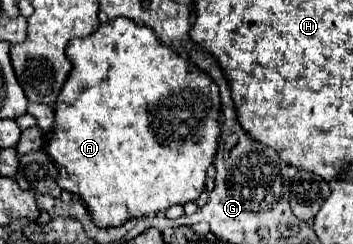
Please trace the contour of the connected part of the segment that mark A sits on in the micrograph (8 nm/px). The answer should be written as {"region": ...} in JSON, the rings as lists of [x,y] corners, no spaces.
{"region":[[[118,16],[116,20],[110,20],[106,24],[102,24],[94,34],[86,36],[86,38],[74,38],[68,48],[66,54],[72,62],[72,72],[60,92],[60,98],[56,100],[56,130],[50,134],[48,140],[48,154],[54,158],[58,166],[58,184],[62,190],[68,190],[72,194],[80,194],[82,200],[86,202],[90,216],[94,220],[96,226],[100,228],[108,228],[108,226],[122,226],[126,220],[130,218],[140,218],[140,216],[152,216],[160,210],[166,210],[170,206],[176,204],[186,204],[190,200],[196,200],[204,188],[206,188],[206,170],[208,166],[214,162],[216,158],[216,150],[220,144],[220,112],[222,112],[222,102],[220,102],[220,92],[218,92],[218,84],[206,74],[202,72],[194,62],[184,60],[178,52],[174,52],[172,48],[164,46],[152,28],[148,26],[140,26],[136,22],[132,22],[130,18]]]}

